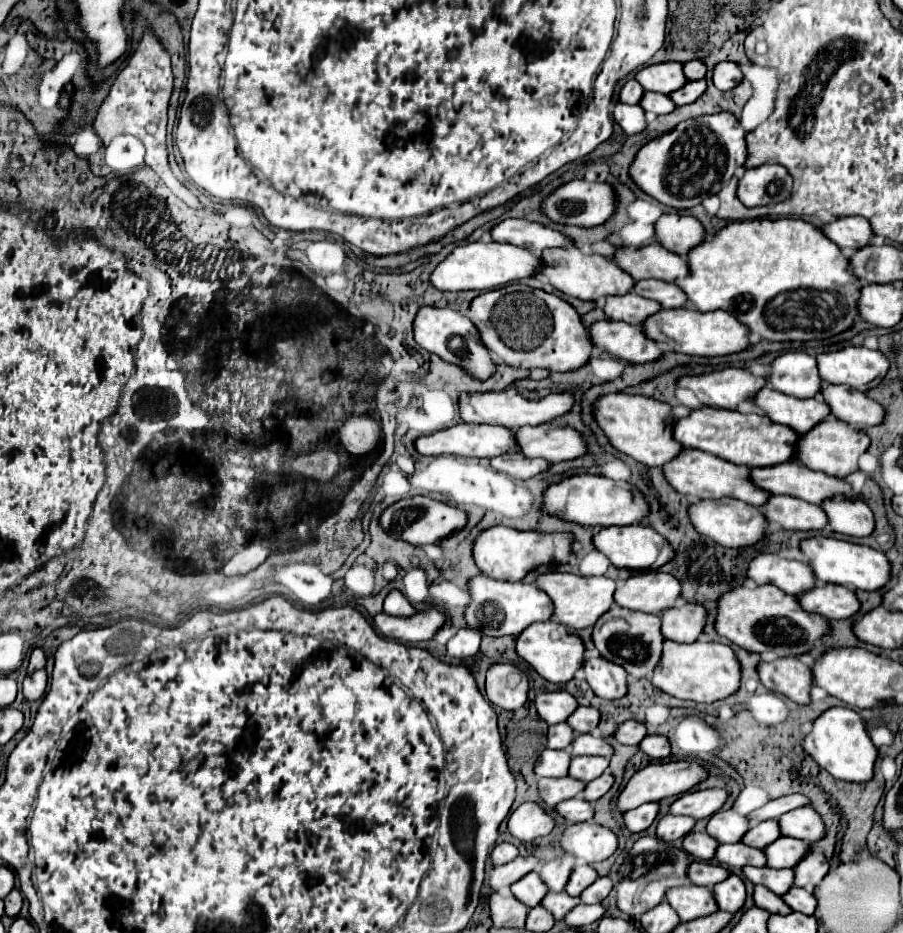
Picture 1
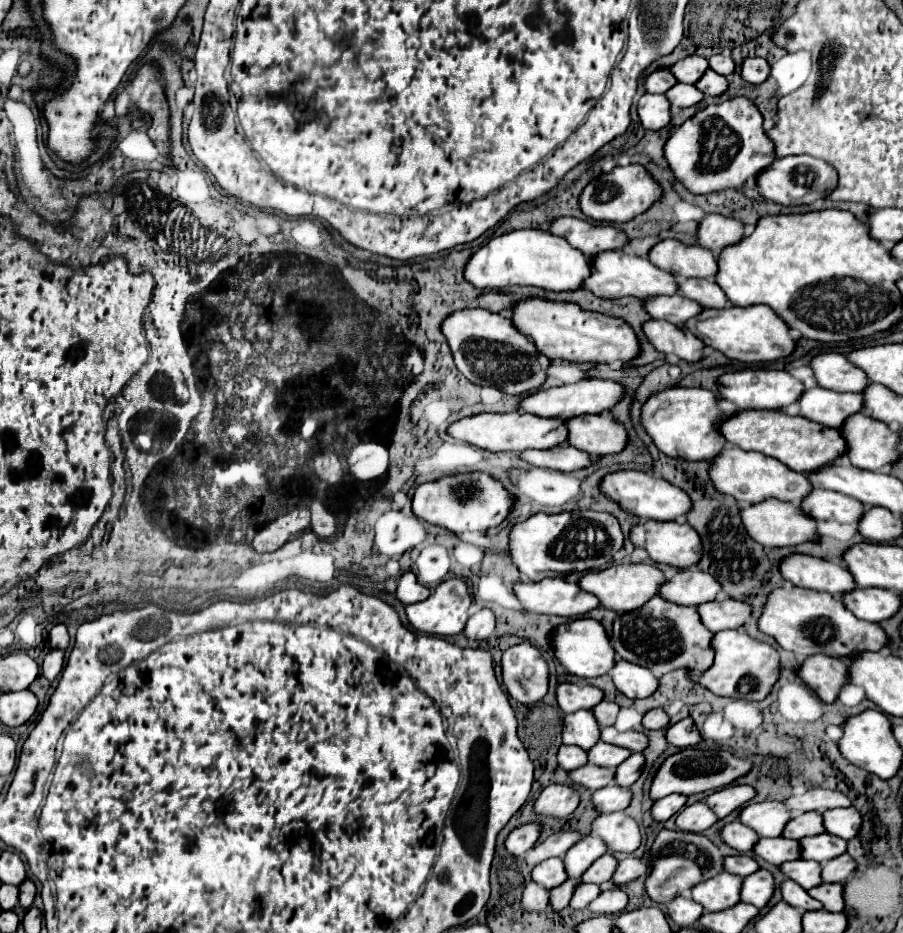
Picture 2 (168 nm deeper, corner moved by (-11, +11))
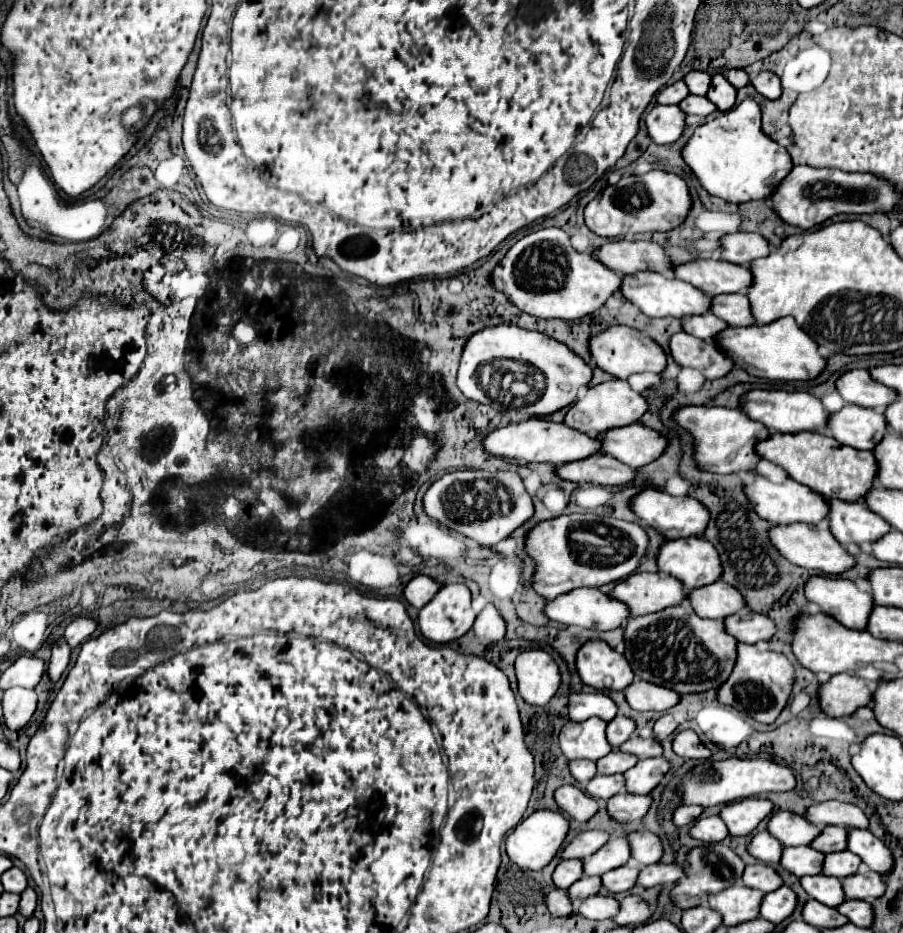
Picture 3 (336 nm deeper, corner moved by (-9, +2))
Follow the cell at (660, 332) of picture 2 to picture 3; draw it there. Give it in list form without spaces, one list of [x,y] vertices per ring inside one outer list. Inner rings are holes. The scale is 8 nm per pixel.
[[[676,333],[670,337],[670,353],[680,367],[692,367],[702,371],[706,379],[718,379],[732,369],[732,359],[718,349],[716,343],[702,341],[688,333]]]

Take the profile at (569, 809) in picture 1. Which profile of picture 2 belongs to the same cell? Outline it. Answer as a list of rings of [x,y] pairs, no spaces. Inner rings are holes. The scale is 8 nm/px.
[[[608,784],[602,790],[596,790],[592,796],[592,802],[598,812],[620,812],[626,810],[632,802],[632,792],[628,788],[622,788],[618,784]]]

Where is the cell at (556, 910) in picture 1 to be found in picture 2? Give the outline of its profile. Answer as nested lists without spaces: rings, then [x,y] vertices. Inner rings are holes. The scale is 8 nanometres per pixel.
[[[582,882],[580,888],[576,888],[570,906],[572,908],[588,908],[588,904],[598,898],[598,894],[600,894],[600,888],[596,884],[584,884]]]

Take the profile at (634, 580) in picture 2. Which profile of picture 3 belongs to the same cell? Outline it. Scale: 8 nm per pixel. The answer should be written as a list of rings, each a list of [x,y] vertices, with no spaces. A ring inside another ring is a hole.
[[[632,573],[618,581],[608,597],[622,601],[630,609],[630,617],[638,617],[682,603],[686,591],[674,577],[662,573]]]

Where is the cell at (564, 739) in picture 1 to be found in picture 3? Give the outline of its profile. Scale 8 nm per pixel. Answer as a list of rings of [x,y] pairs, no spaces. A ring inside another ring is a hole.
[[[590,717],[582,723],[568,721],[560,731],[560,749],[568,759],[590,759],[598,761],[610,753],[606,739],[606,721]]]

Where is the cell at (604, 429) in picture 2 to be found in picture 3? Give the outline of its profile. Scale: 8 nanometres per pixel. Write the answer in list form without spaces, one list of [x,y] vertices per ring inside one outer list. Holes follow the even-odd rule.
[[[640,423],[608,429],[606,433],[596,435],[602,441],[604,451],[596,453],[596,457],[610,455],[632,469],[640,469],[662,455],[666,447],[666,439],[660,437],[654,429],[648,429]]]

